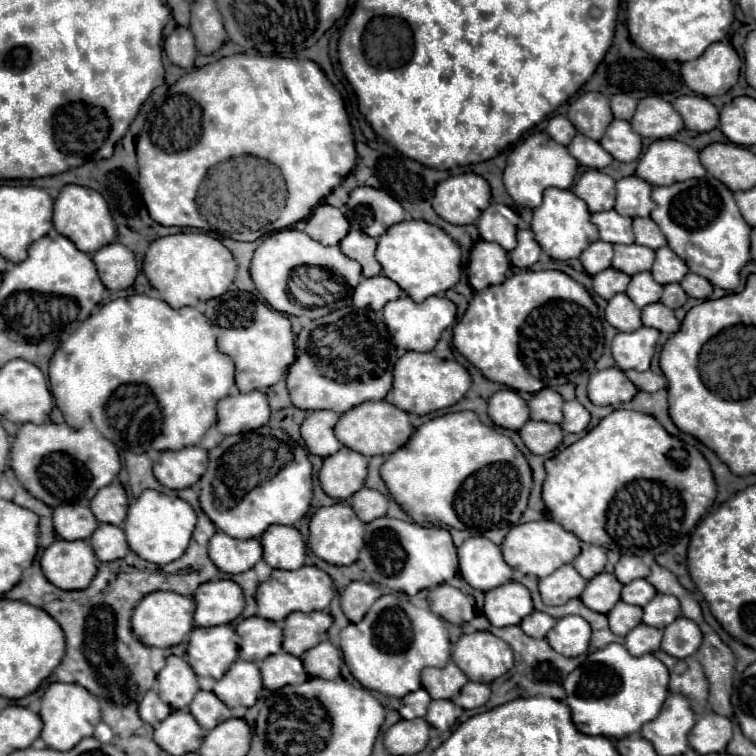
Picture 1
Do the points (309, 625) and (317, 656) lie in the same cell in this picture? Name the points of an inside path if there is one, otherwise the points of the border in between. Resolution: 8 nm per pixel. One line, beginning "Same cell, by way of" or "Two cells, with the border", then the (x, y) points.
Two cells, with the border (300, 657), (303, 654), (305, 654), (306, 651), (309, 651), (312, 647), (318, 646), (318, 643), (327, 640)

